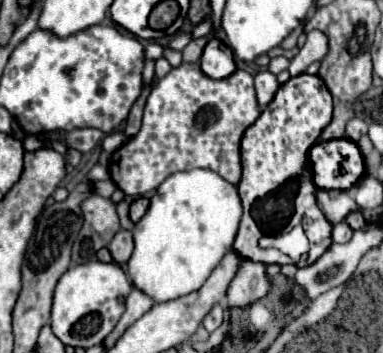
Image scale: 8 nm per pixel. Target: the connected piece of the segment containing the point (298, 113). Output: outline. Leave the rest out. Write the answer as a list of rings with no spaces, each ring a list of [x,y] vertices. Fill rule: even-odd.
[[[305,72],[305,74],[299,74],[295,78],[289,78],[289,82],[281,84],[275,98],[267,104],[267,108],[261,112],[261,116],[245,130],[245,134],[241,138],[243,178],[237,184],[237,190],[239,190],[241,202],[243,202],[243,218],[241,218],[241,226],[239,226],[235,244],[233,244],[233,248],[239,256],[253,260],[253,262],[295,264],[295,266],[303,268],[303,266],[313,264],[331,246],[331,242],[333,242],[331,240],[331,228],[333,226],[327,222],[327,218],[323,216],[323,212],[317,206],[317,188],[311,180],[311,166],[307,162],[307,152],[317,142],[323,128],[331,122],[331,114],[333,114],[333,102],[331,102],[329,88],[325,86],[325,82],[319,76],[311,76]],[[287,224],[303,226],[303,230],[309,238],[311,250],[307,254],[303,254],[299,260],[293,260],[279,250],[261,250],[257,244],[259,238],[263,238],[267,234],[279,234]]]

